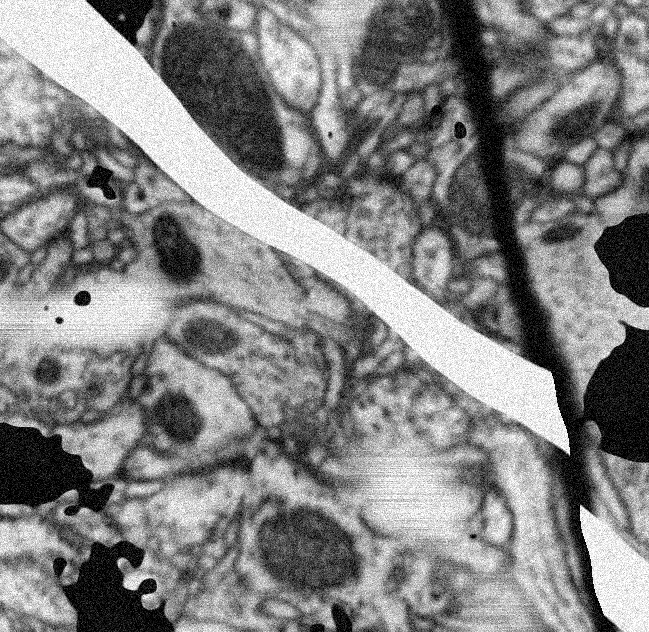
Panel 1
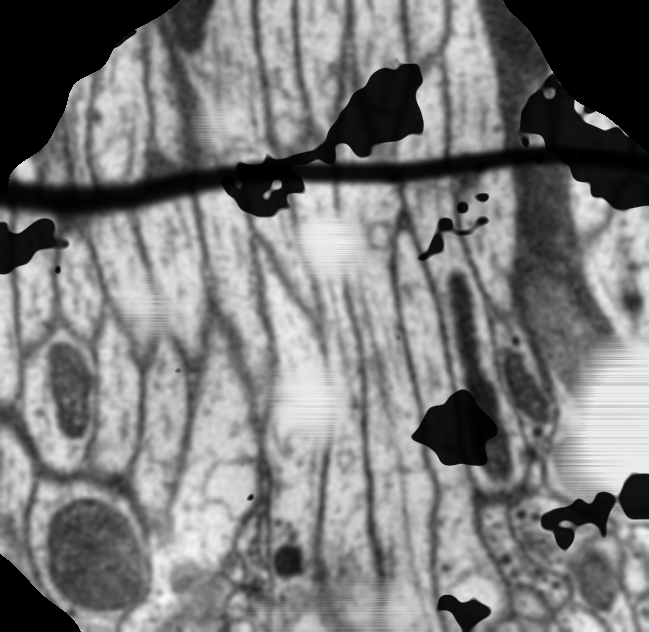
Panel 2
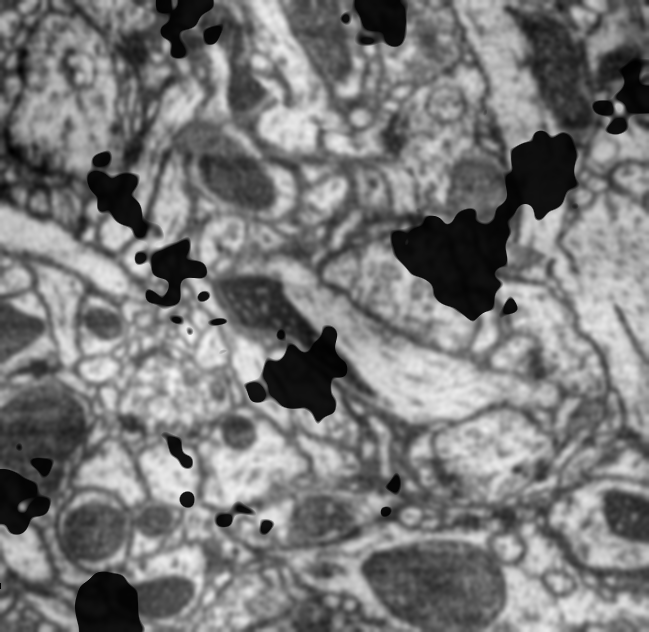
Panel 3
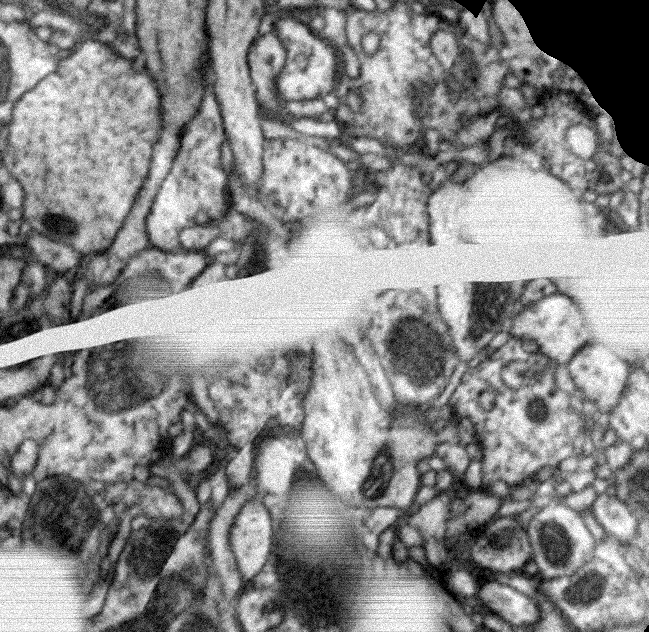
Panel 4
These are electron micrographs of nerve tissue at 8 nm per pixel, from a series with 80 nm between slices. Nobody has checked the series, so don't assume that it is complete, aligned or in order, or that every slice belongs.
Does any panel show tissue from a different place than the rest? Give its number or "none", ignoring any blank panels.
2

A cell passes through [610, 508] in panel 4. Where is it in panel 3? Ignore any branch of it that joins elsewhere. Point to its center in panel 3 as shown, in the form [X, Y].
[97, 370]

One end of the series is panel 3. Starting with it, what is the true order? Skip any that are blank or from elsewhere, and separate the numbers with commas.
3, 1, 4

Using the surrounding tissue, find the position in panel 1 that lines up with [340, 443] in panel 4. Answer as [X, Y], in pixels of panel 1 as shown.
[226, 246]

